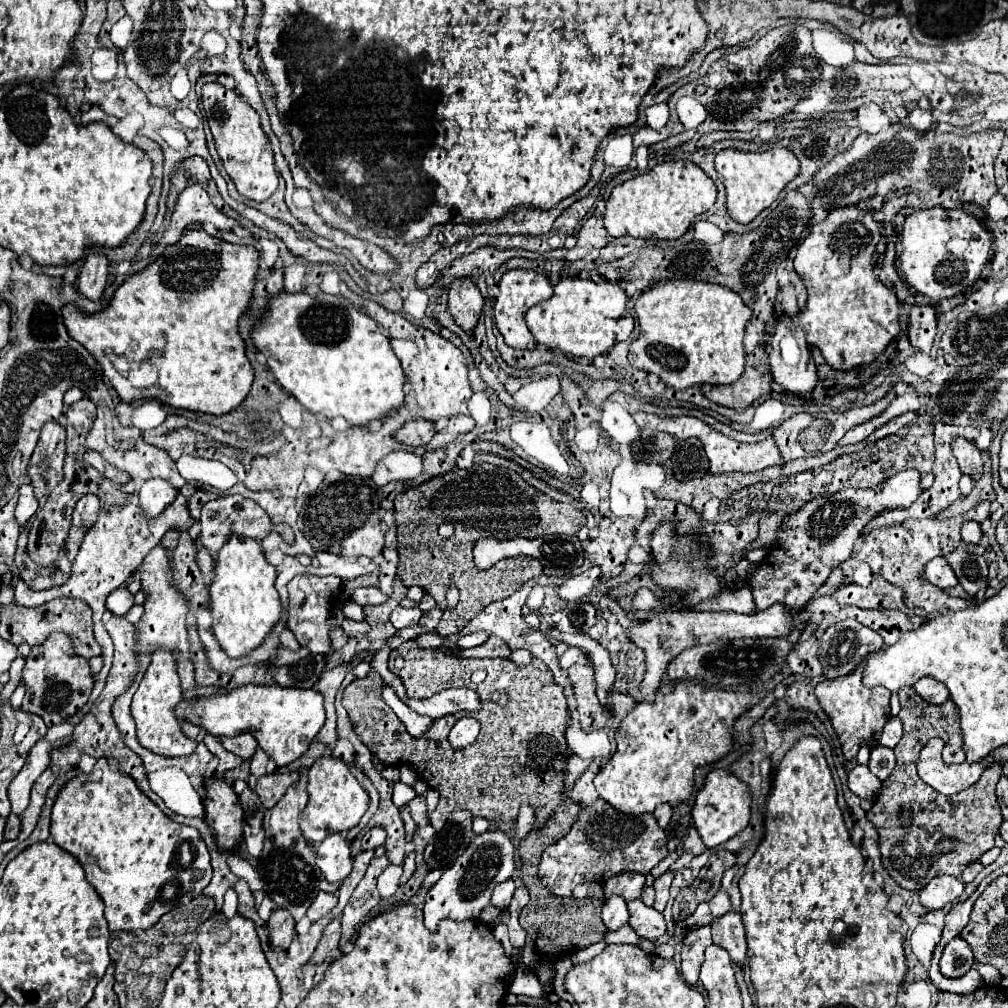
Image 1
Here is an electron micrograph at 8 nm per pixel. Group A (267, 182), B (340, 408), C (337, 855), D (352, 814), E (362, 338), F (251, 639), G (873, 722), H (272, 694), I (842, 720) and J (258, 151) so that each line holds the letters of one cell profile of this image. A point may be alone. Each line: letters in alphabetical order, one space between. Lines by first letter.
A J
B E
C
D
F
G I
H

